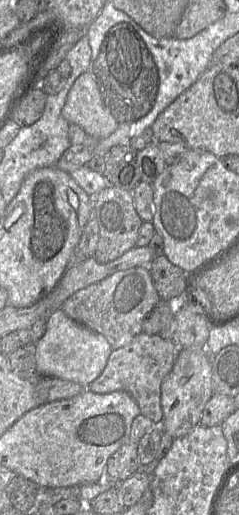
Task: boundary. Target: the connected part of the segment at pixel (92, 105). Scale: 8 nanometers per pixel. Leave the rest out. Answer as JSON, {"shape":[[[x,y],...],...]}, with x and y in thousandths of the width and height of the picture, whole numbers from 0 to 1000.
{"shape":[[[377,138],[314,155],[259,223],[289,241],[335,245],[372,264],[410,272],[456,266],[498,245],[498,237],[435,200]]]}

